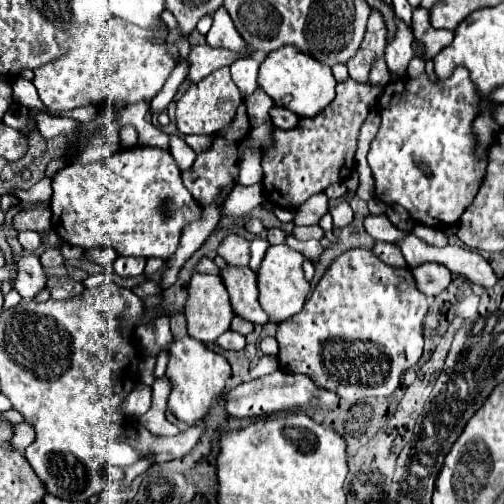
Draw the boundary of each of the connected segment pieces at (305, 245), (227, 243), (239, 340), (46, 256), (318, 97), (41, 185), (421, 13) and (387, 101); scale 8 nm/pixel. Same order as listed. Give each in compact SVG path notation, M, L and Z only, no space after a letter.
M289 234L287 240L285 240L285 244L291 246L291 248L295 248L295 250L299 250L311 264L315 264L315 262L321 258L321 254L323 254L323 246L319 244L319 240L301 242L301 240L297 240L293 234Z
M229 234L225 240L219 244L217 254L227 262L227 264L249 264L249 242L243 236Z
M229 330L221 336L221 340L217 340L217 344L225 350L243 350L245 348L245 336Z
M47 248L47 252L43 252L43 254L39 256L39 262L41 262L45 268L61 266L61 264L63 264L63 256L61 256L61 250L59 250L59 248Z
M285 46L267 54L263 64L259 66L257 82L259 82L259 88L267 96L271 96L277 106L289 108L301 118L311 118L317 112L321 112L327 104L331 104L335 96L335 86L337 86L331 74L331 68L327 64L313 60L309 54L303 54L293 46Z
M45 176L29 190L19 190L19 188L17 188L17 190L13 190L11 194L17 196L20 201L24 200L24 203L29 205L39 200L50 200L52 196L51 179Z
M415 8L413 10L411 30L413 30L415 40L423 48L423 60L431 60L433 56L437 56L441 52L441 48L445 48L447 44L453 42L453 32L435 30L429 24L429 10L425 10L425 8Z
M455 68L445 80L421 74L417 78L391 80L377 102L381 126L369 148L369 166L375 178L375 198L385 206L399 204L419 224L431 228L455 226L461 214L471 206L487 172L487 154L477 154L473 120L481 110L481 94L469 78L467 68Z

